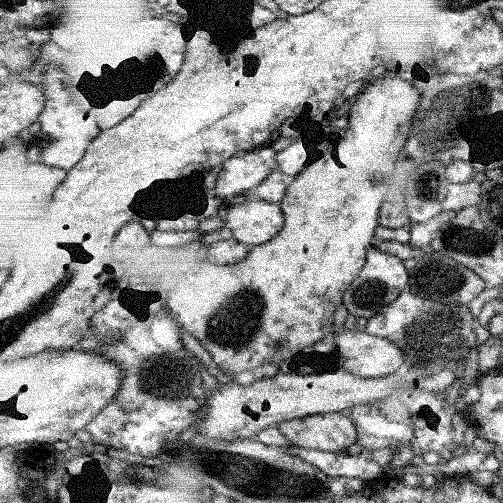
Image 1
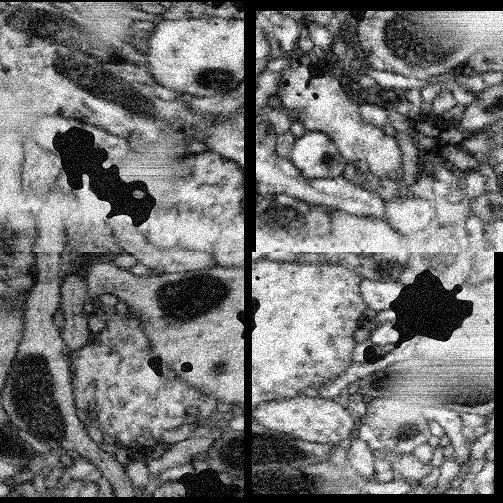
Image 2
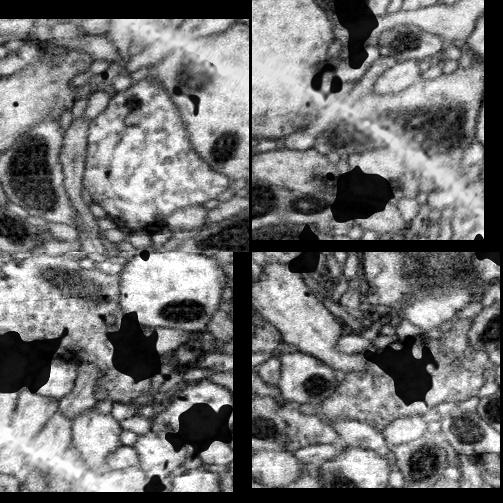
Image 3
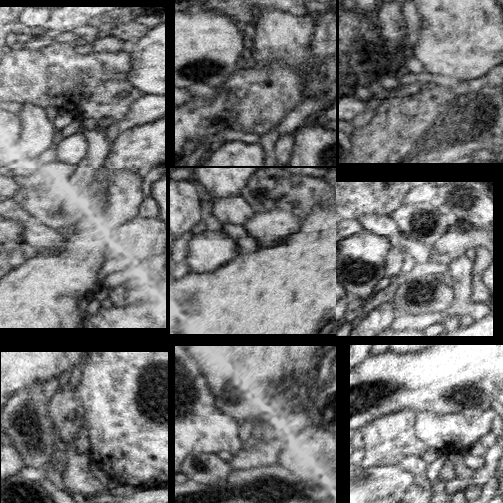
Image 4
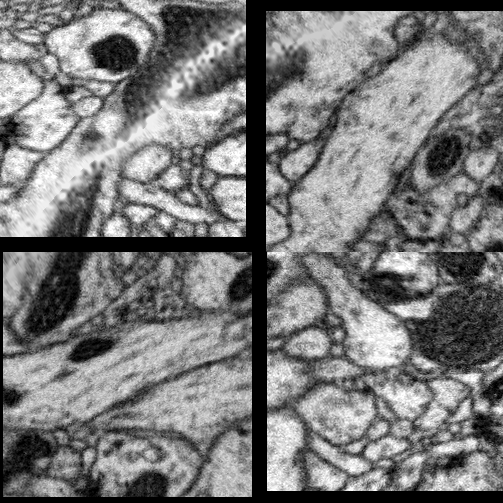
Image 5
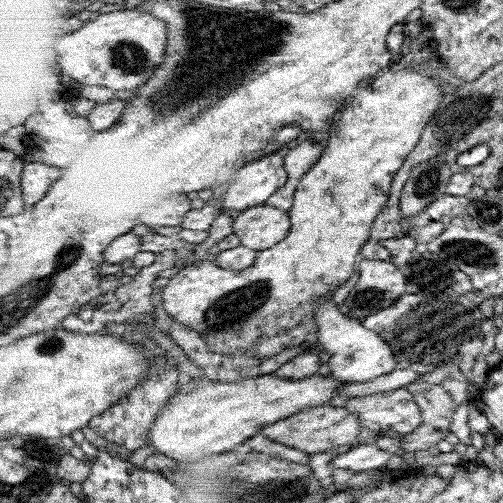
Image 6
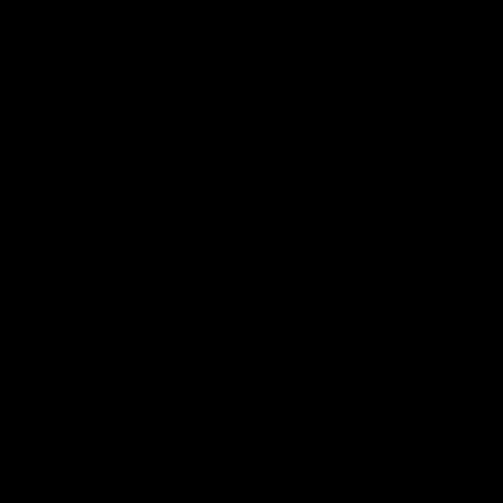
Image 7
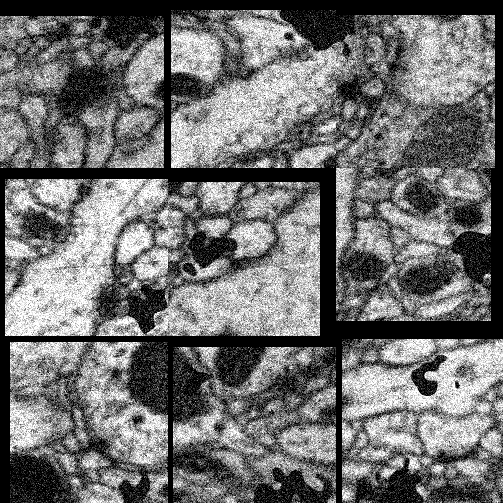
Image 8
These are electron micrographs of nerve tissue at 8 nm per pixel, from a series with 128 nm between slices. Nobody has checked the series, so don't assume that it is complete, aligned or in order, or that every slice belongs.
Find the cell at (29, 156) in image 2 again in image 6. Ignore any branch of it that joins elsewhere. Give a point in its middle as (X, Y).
(38, 178)

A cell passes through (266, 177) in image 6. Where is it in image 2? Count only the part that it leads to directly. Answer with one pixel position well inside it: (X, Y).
(206, 183)

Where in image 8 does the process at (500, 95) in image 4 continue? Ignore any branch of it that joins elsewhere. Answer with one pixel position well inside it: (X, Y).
(401, 147)

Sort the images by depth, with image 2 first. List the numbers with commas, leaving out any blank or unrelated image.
2, 3, 4, 8, 1, 6, 5

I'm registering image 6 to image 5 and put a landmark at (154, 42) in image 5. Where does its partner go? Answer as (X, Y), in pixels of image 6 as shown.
(155, 40)

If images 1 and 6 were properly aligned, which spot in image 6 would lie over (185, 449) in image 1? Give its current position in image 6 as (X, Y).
(166, 459)

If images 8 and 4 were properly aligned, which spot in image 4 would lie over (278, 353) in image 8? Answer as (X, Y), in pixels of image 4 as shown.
(273, 350)

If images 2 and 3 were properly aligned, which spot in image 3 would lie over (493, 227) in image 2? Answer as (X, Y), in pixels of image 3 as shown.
(473, 445)

